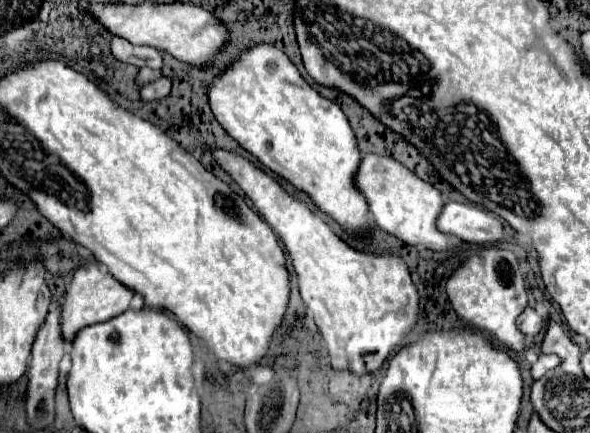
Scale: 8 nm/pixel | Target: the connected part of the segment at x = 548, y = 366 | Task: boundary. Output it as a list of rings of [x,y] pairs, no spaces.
[[[539,354],[539,360],[531,366],[533,380],[541,378],[547,370],[553,370],[557,364],[559,364],[559,356],[557,354]]]

